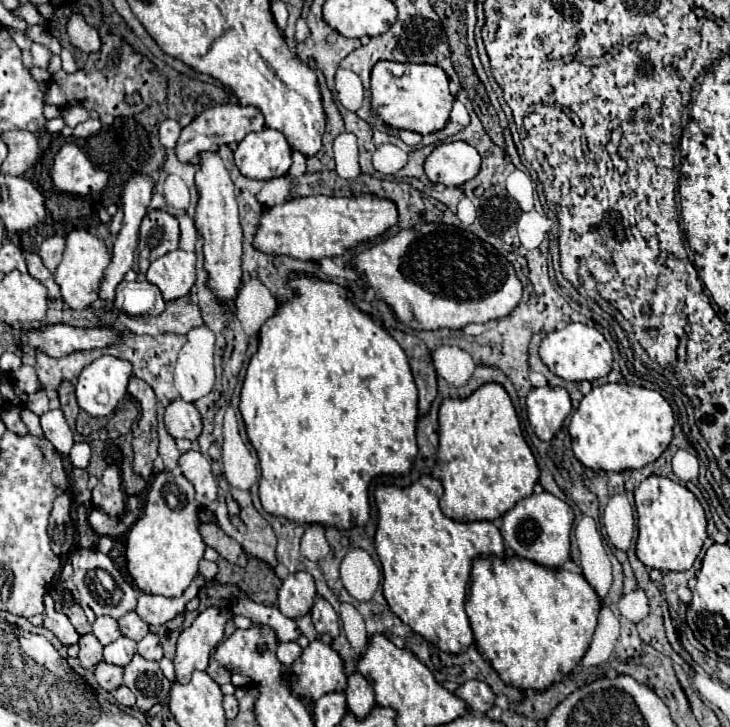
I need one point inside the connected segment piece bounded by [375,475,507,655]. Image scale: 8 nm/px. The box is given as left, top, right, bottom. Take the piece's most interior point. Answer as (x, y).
(426, 558)

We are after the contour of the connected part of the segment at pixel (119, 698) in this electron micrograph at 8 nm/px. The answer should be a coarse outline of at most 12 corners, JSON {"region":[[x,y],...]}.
{"region":[[125,685],[113,691],[121,707],[133,707],[135,695]]}

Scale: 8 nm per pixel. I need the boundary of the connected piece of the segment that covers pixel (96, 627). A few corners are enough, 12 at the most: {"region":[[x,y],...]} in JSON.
{"region":[[103,615],[93,623],[93,635],[109,645],[121,635],[117,621]]}

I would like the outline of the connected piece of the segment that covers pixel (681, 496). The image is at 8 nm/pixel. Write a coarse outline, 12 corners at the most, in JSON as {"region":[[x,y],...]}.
{"region":[[667,477],[635,489],[637,557],[687,571],[707,539],[697,497]]}

